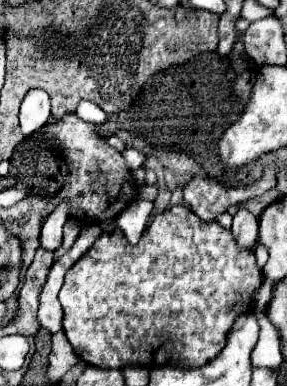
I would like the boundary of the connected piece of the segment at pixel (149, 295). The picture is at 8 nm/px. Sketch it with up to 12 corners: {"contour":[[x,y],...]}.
{"contour":[[189,207],[67,271],[63,331],[89,365],[193,367],[263,281]]}

